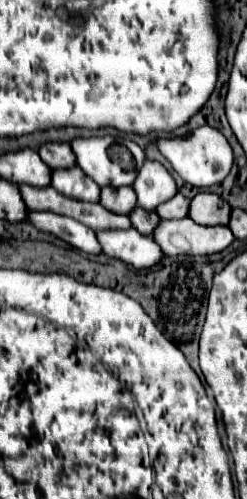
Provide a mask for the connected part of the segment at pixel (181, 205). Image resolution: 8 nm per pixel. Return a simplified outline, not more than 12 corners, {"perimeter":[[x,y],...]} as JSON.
{"perimeter":[[177,193],[157,207],[161,219],[183,219],[189,213],[189,199]]}

